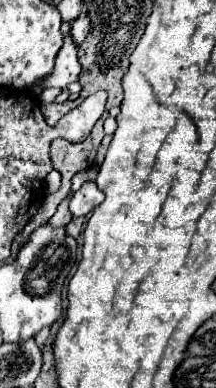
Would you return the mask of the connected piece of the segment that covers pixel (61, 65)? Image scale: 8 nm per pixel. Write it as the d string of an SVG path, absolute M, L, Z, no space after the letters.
M68 33L64 37L64 45L62 49L58 51L56 55L56 65L52 69L52 73L46 77L46 81L42 81L40 85L32 87L32 93L34 95L40 95L44 91L44 87L58 87L58 89L64 89L66 85L78 81L80 77L80 63L78 63L78 45L74 43L72 35Z

